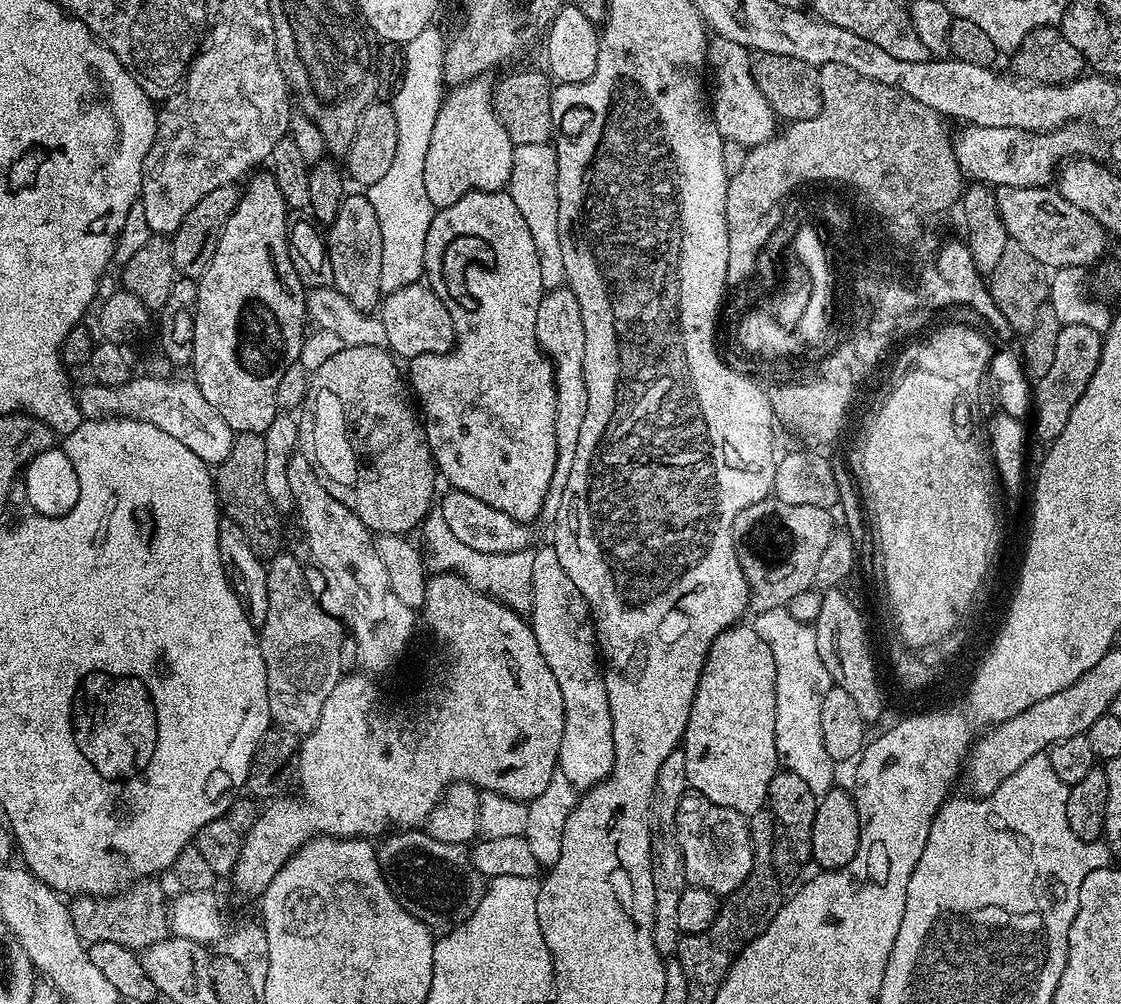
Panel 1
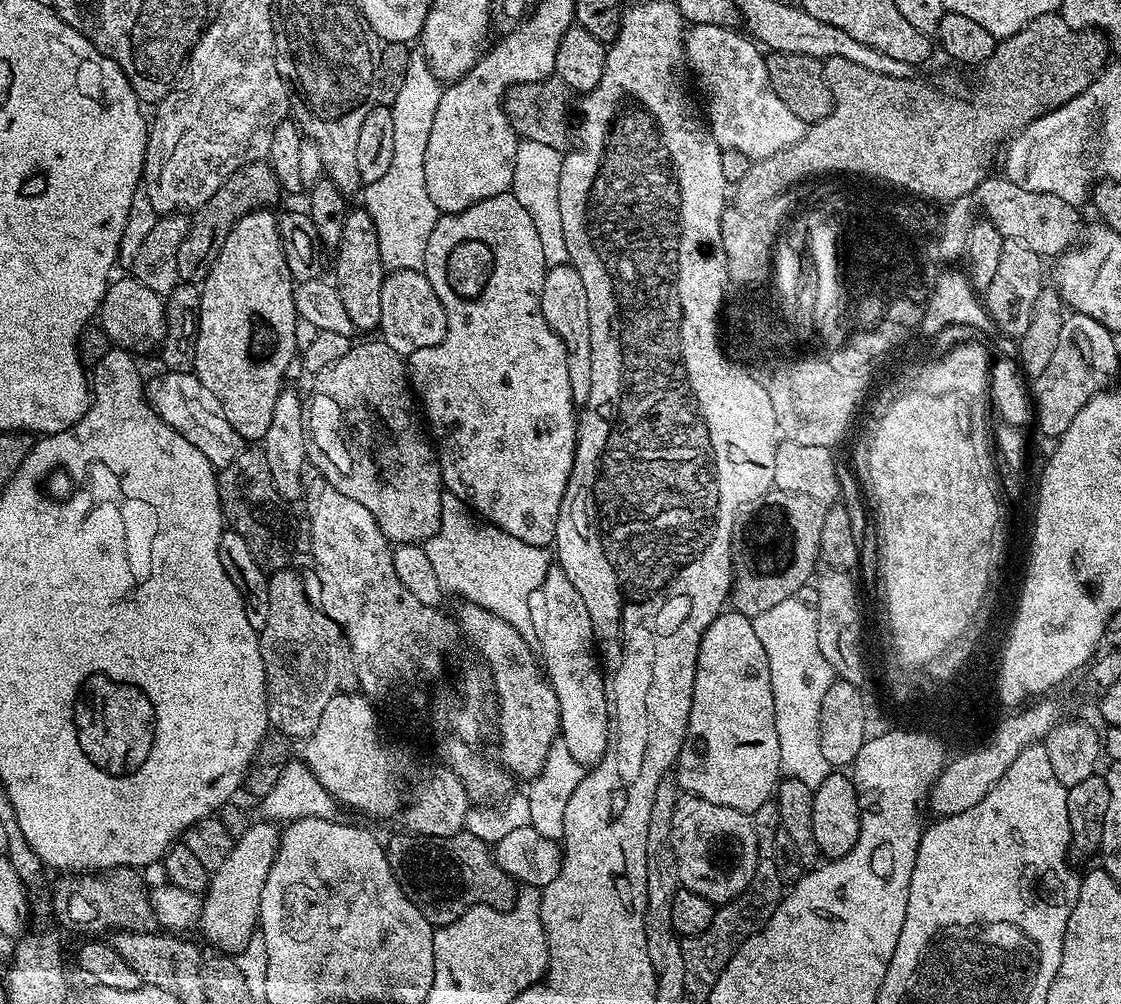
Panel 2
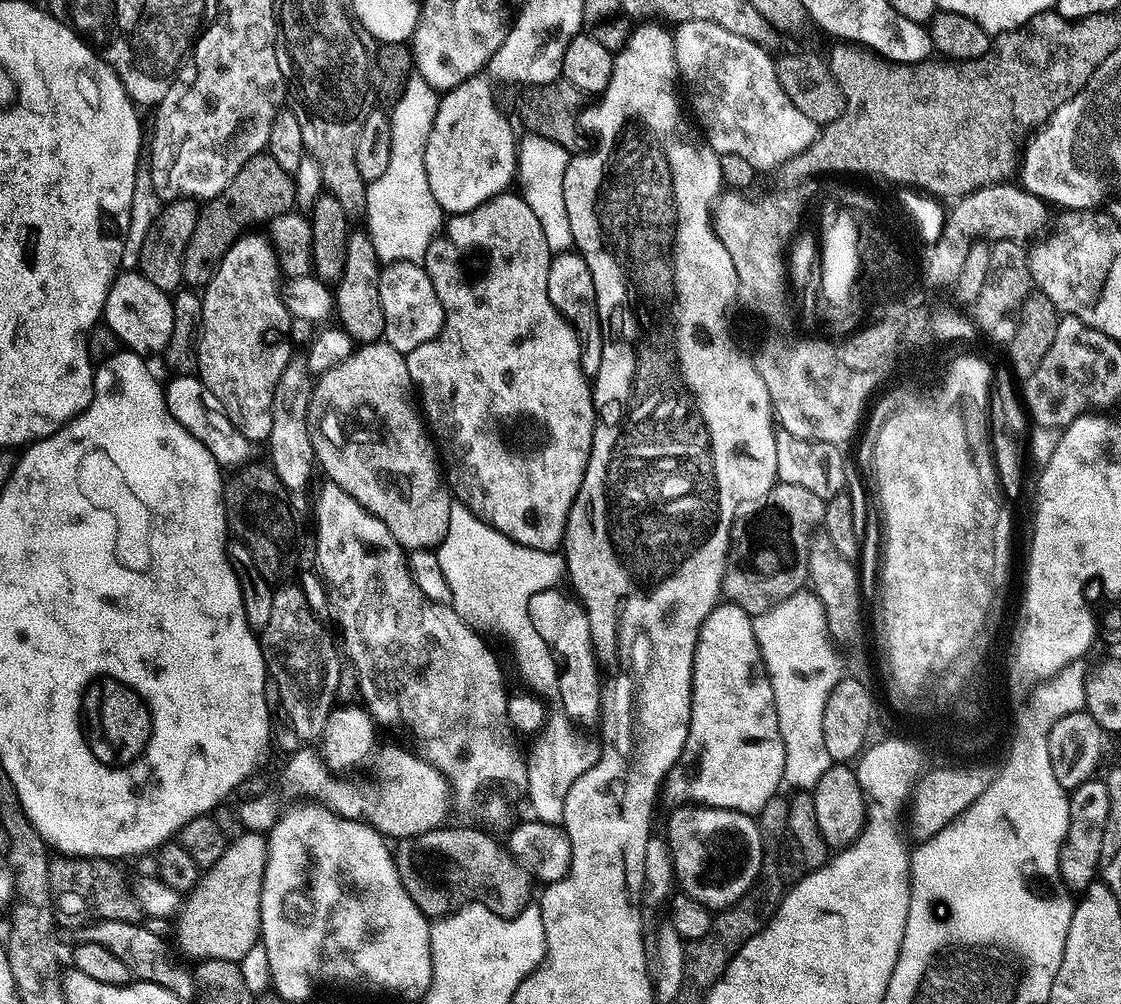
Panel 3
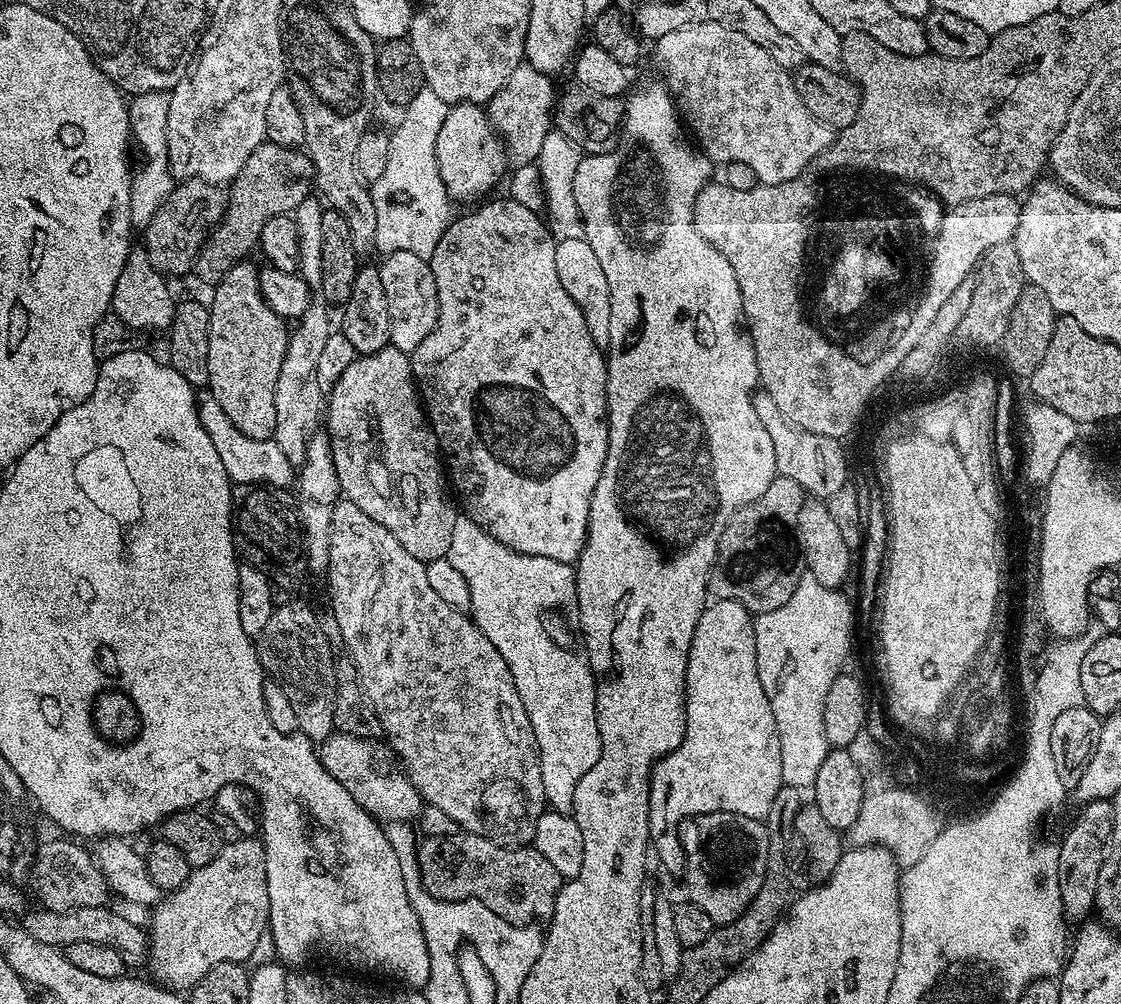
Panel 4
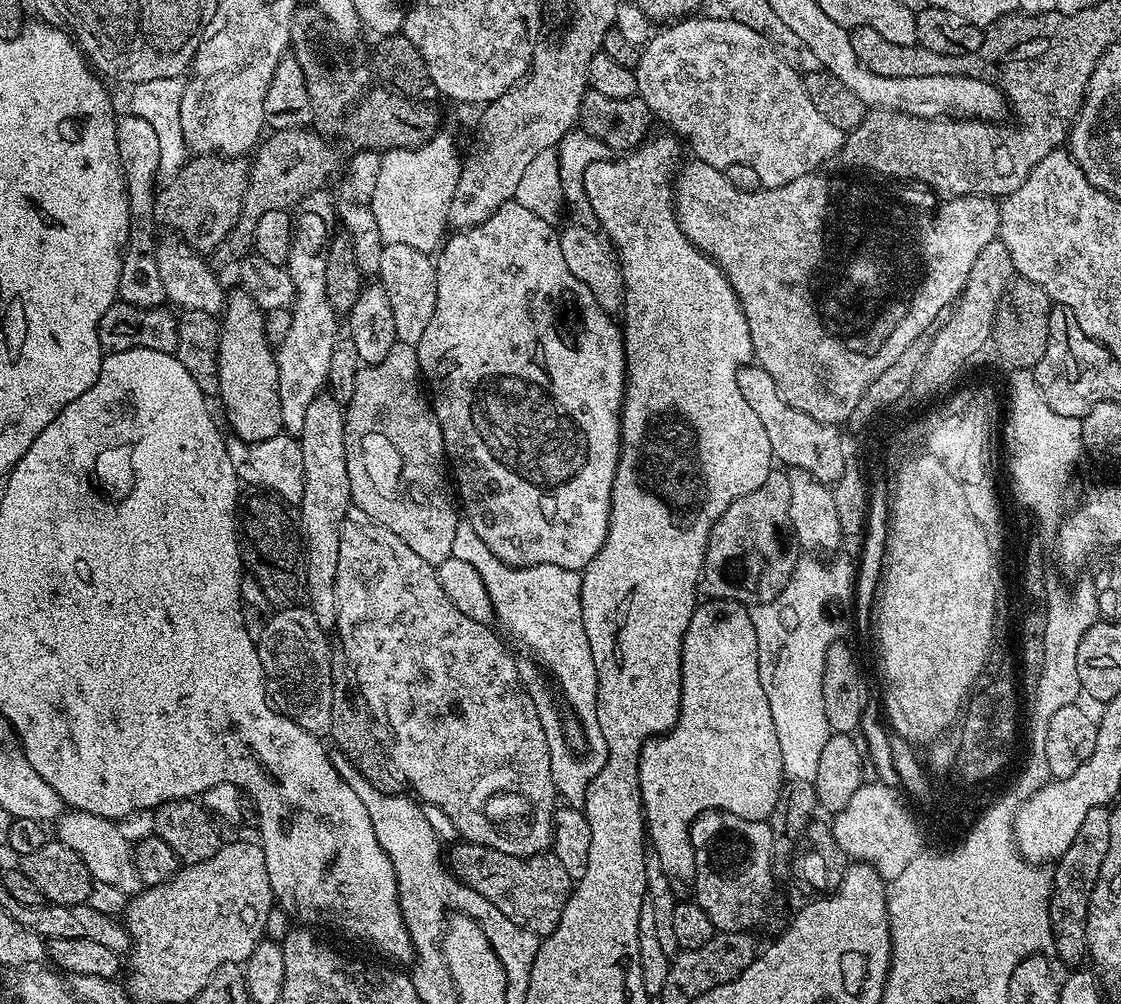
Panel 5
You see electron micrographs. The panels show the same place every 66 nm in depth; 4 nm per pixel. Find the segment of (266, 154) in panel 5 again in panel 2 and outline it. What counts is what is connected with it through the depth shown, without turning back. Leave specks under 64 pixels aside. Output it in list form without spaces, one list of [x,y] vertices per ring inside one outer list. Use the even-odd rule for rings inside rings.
[[[267,159],[254,160],[250,164],[244,164],[206,202],[191,213],[188,222],[188,233],[182,238],[182,246],[178,250],[178,274],[185,284],[203,285],[212,268],[212,264],[218,258],[230,230],[248,212],[267,209],[269,206],[276,206],[282,197],[280,179]]]

